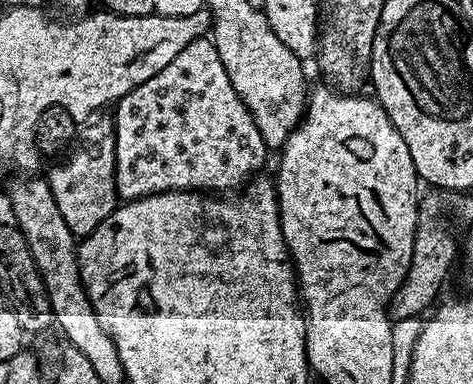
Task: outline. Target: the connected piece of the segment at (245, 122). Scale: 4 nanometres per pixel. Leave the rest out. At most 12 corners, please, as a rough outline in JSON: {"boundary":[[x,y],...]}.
{"boundary":[[207,36],[115,102],[116,195],[247,186],[270,156]]}

